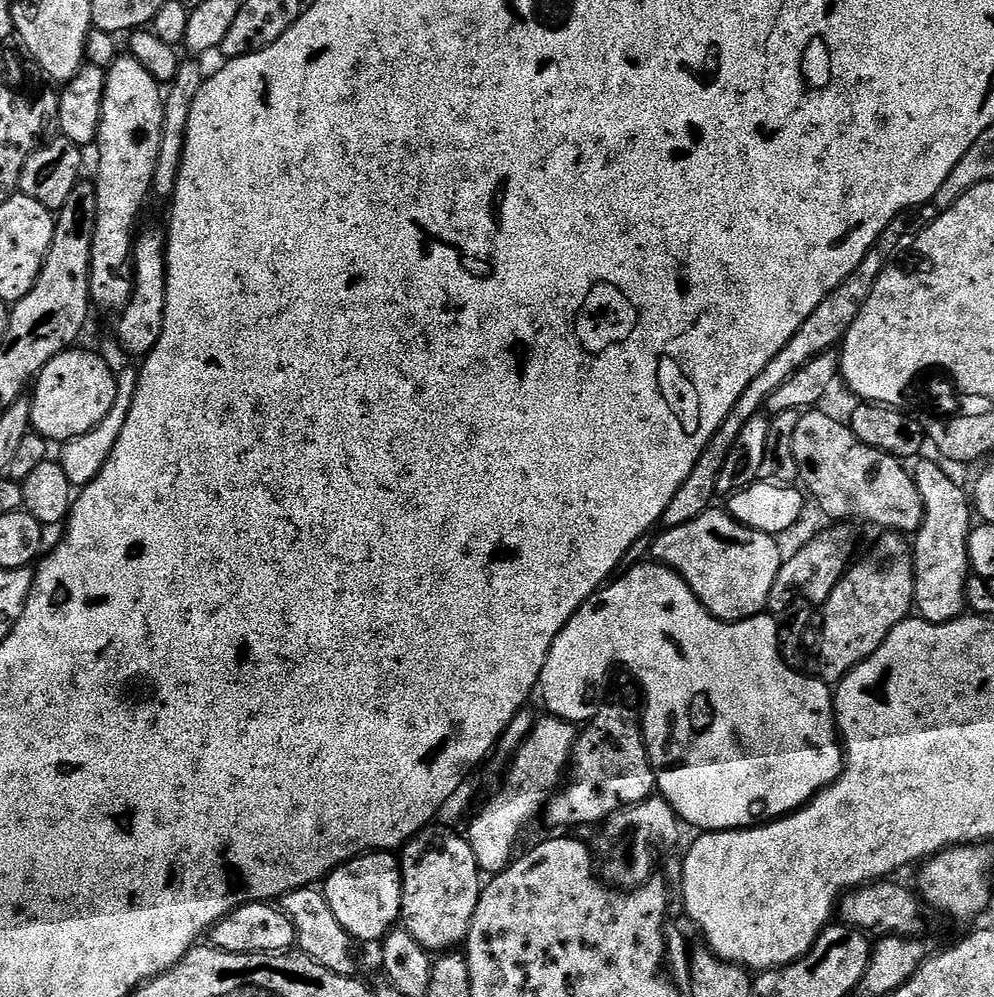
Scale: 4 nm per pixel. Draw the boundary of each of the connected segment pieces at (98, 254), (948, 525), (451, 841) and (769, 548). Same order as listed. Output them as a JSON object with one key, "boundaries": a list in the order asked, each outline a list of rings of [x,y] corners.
{"boundaries":[[[[130,54],[117,55],[116,60],[107,68],[106,90],[102,98],[102,118],[96,135],[94,151],[100,155],[96,164],[96,221],[94,222],[94,242],[90,250],[90,294],[92,304],[104,312],[119,313],[128,304],[132,296],[134,268],[130,263],[137,235],[136,223],[140,220],[140,211],[144,208],[148,196],[153,195],[152,183],[154,170],[158,170],[158,150],[162,150],[164,133],[165,97],[160,97],[162,85]]],[[[917,459],[915,461],[916,468],[911,469],[914,482],[918,486],[918,494],[922,494],[922,502],[924,503],[924,521],[920,531],[914,536],[914,540],[916,540],[916,548],[914,544],[914,571],[916,574],[916,603],[914,608],[919,619],[929,620],[935,624],[945,624],[951,620],[957,620],[966,612],[964,591],[970,575],[968,534],[970,525],[973,523],[971,520],[974,520],[974,508],[970,503],[969,493],[965,489],[964,492],[960,489],[959,482],[947,472],[949,469],[943,463],[940,463],[941,465],[935,464],[932,460],[924,459]]],[[[429,826],[423,828],[416,836],[411,836],[408,843],[404,845],[399,853],[400,861],[400,885],[402,886],[402,906],[400,907],[399,923],[410,934],[410,938],[414,938],[414,942],[418,942],[418,946],[422,946],[430,954],[448,954],[465,943],[468,938],[468,931],[472,925],[474,918],[474,910],[478,910],[478,898],[482,891],[482,873],[478,862],[474,858],[474,850],[468,845],[467,839],[463,835],[460,836],[452,828],[436,828],[437,826]]],[[[706,511],[686,526],[664,528],[661,536],[651,541],[651,559],[675,570],[716,619],[731,622],[761,615],[782,563],[779,539],[739,524],[727,511],[716,511]]]]}

